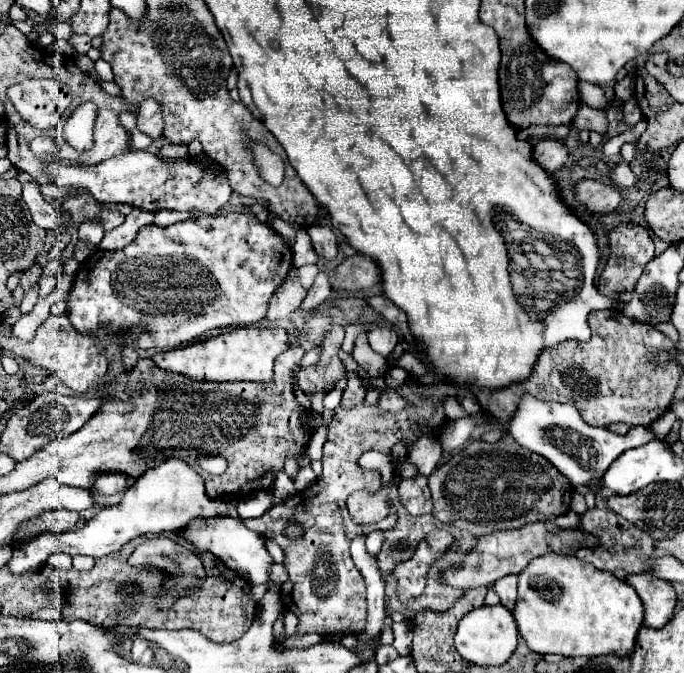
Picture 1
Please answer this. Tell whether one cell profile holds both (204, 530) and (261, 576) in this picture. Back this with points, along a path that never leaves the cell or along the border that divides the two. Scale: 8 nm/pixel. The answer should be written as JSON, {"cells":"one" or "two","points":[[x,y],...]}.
{"cells":"one","points":[[256,569]]}

